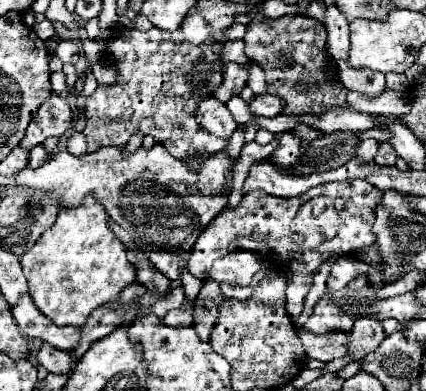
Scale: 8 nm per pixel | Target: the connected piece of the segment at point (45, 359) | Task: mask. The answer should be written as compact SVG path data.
M43 343L37 351L37 363L45 367L49 373L69 373L71 371L71 353L53 349L51 345Z

